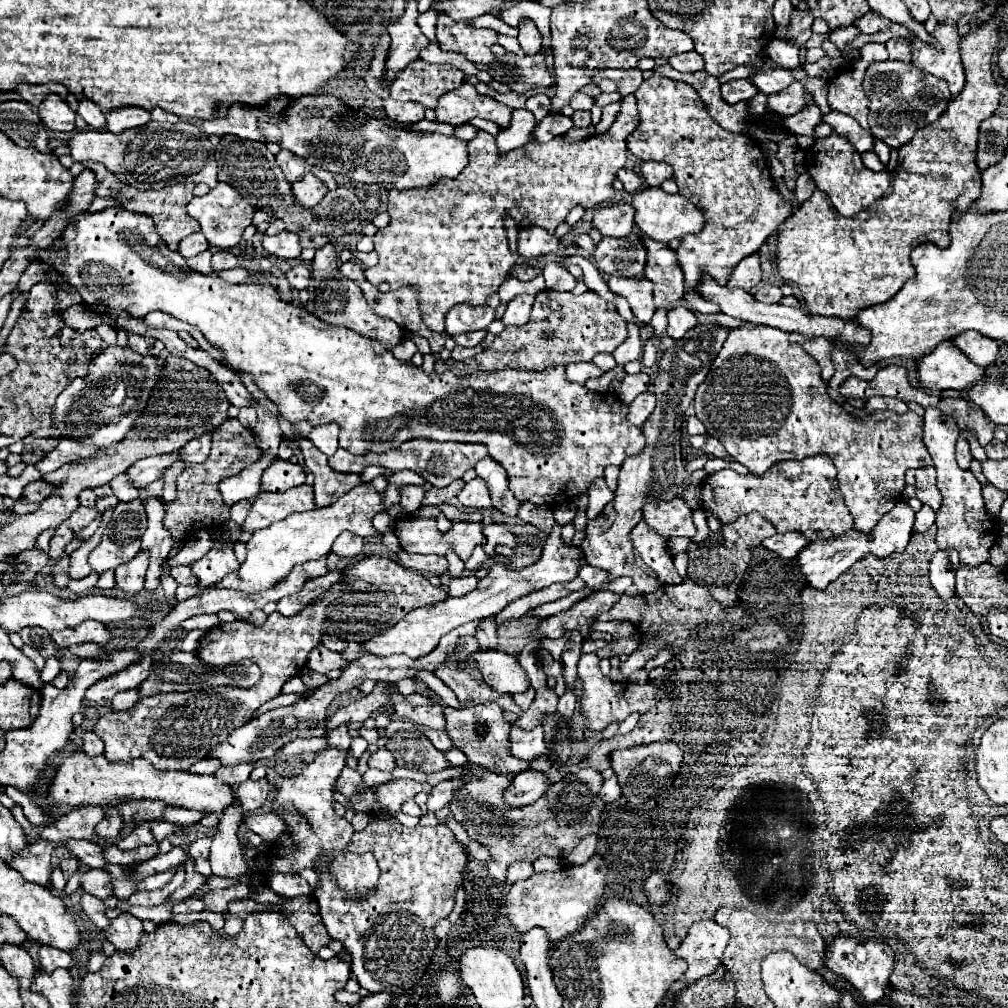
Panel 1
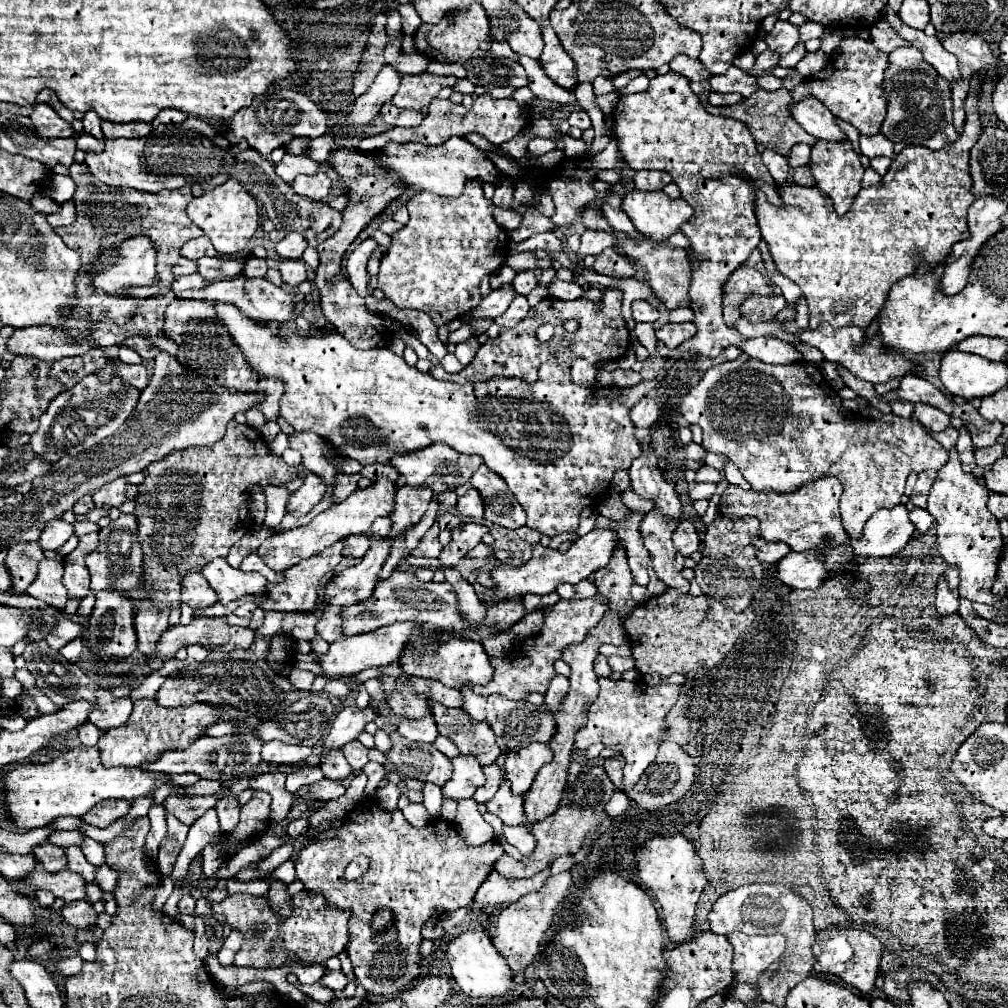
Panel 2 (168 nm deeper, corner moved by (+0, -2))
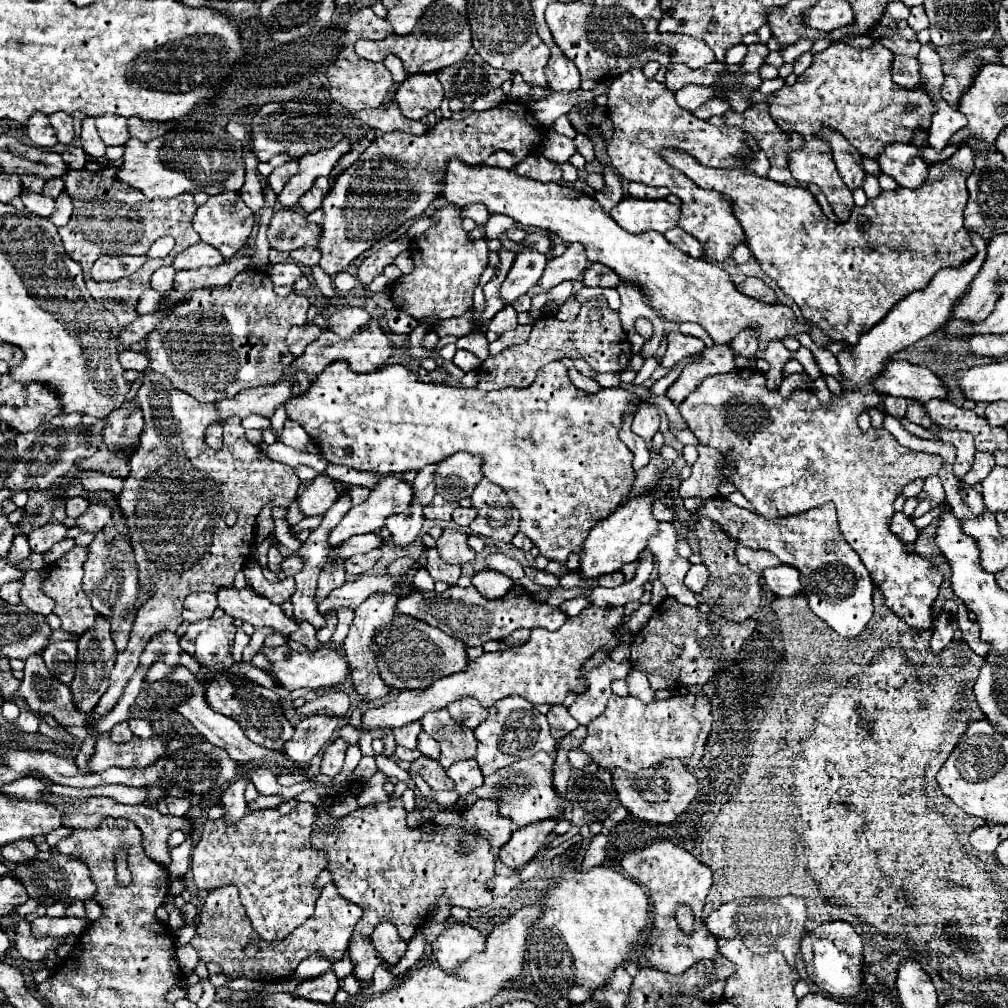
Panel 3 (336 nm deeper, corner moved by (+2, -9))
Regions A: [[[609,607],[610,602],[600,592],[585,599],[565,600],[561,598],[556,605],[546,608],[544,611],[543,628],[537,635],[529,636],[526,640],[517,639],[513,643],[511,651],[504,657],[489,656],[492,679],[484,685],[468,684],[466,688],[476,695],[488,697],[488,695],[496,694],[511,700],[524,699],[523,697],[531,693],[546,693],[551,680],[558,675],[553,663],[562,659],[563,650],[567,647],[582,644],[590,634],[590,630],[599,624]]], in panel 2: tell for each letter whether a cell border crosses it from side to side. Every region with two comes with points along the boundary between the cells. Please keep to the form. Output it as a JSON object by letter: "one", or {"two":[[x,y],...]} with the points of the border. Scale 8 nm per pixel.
{"A":"one"}

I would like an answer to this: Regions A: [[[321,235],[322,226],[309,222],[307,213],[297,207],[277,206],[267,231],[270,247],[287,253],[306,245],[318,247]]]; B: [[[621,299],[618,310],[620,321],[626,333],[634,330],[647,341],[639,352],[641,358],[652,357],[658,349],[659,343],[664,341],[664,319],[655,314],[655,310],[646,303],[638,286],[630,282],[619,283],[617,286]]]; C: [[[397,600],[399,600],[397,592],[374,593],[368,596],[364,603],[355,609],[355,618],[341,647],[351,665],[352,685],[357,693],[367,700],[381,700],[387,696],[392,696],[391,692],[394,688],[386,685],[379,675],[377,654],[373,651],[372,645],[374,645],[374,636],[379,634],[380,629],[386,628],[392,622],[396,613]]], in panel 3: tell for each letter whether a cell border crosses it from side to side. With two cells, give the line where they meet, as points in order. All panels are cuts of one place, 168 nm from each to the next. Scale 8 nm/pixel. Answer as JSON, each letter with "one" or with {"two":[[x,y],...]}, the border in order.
{"A":"one","B":{"two":[[633,329],[632,325],[639,317],[646,317],[653,327],[651,336],[646,339]]},"C":"one"}

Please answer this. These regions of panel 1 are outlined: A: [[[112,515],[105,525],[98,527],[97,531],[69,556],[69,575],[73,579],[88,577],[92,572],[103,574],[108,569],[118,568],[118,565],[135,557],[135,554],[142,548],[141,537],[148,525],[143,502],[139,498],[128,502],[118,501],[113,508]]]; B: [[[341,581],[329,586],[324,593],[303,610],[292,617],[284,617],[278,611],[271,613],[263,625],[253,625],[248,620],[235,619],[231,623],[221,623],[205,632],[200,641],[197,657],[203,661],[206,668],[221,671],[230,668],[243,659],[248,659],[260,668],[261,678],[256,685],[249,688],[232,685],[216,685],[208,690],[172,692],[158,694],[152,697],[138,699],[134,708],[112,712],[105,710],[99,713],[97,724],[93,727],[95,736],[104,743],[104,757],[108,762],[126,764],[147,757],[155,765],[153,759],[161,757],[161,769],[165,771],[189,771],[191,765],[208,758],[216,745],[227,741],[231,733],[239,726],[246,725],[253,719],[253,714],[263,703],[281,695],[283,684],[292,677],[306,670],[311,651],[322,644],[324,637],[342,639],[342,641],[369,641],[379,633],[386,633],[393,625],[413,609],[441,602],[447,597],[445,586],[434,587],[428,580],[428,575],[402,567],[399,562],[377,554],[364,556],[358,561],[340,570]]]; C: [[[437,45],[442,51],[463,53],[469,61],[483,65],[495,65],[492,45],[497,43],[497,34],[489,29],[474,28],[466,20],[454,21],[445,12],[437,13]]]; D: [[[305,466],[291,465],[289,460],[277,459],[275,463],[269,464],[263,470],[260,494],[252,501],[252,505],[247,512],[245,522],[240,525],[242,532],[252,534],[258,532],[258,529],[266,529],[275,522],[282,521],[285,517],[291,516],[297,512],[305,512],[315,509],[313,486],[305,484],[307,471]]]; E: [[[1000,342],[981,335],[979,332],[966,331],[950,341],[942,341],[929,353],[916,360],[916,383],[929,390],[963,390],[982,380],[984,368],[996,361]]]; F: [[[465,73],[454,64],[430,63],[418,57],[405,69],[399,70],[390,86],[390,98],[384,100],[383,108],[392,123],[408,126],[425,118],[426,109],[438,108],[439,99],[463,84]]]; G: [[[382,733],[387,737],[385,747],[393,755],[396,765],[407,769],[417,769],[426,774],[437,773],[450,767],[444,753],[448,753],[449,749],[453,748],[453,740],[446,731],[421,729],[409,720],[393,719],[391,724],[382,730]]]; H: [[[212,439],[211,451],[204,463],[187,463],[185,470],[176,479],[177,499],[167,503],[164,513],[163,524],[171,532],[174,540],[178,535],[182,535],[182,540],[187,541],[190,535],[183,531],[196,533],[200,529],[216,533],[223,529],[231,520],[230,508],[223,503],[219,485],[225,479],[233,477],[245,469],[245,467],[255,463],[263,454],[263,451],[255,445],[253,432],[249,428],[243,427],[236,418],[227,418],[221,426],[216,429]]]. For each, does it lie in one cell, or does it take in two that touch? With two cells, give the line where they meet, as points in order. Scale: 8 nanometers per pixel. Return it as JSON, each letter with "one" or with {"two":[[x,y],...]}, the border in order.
{"A":{"two":[[105,525],[100,540],[87,556],[87,561],[92,571]]},"B":"one","C":"one","D":{"two":[[304,484],[298,484],[278,492],[261,491]]},"E":{"two":[[950,341],[974,362],[984,367]]},"F":{"two":[[390,98],[398,101],[418,102],[426,108]]},"G":{"two":[[422,729],[422,733],[443,753]]},"H":"one"}

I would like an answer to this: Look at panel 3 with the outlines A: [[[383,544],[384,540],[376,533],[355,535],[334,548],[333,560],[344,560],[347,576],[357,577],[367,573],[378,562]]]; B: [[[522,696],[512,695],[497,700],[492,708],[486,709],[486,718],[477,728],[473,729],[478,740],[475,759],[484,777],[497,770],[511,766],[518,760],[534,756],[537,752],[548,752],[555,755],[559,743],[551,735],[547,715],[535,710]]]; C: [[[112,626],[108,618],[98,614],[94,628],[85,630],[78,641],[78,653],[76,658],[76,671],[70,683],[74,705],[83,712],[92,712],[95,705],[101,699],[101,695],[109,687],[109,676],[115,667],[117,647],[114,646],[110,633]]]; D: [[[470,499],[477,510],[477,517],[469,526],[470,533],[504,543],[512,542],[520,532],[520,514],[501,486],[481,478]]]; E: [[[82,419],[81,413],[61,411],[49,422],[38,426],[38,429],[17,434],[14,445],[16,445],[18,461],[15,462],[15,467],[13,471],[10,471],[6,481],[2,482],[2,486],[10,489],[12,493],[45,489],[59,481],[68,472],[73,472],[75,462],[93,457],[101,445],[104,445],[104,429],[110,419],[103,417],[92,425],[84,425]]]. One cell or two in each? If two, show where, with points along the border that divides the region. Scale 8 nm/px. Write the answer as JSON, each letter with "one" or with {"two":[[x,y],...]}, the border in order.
{"A":{"two":[[379,548],[376,547],[369,551],[355,553],[343,559]]},"B":"one","C":"one","D":"one","E":"one"}

